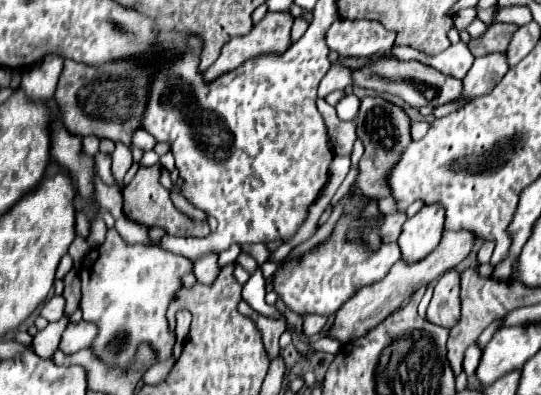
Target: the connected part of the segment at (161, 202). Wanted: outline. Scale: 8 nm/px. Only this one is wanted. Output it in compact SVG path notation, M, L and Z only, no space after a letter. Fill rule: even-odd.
M160 165L140 167L134 179L122 189L122 197L124 197L124 215L130 221L142 223L146 227L162 227L168 235L180 235L180 237L206 237L210 233L206 221L188 219L188 215L180 213L174 207L170 193L160 185Z

